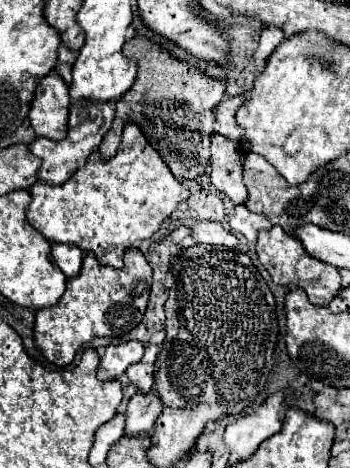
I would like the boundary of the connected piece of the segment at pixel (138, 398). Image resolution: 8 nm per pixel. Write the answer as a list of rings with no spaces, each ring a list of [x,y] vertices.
[[[137,391],[127,403],[127,427],[125,433],[129,435],[149,435],[159,413],[163,409],[163,401],[157,393]]]

